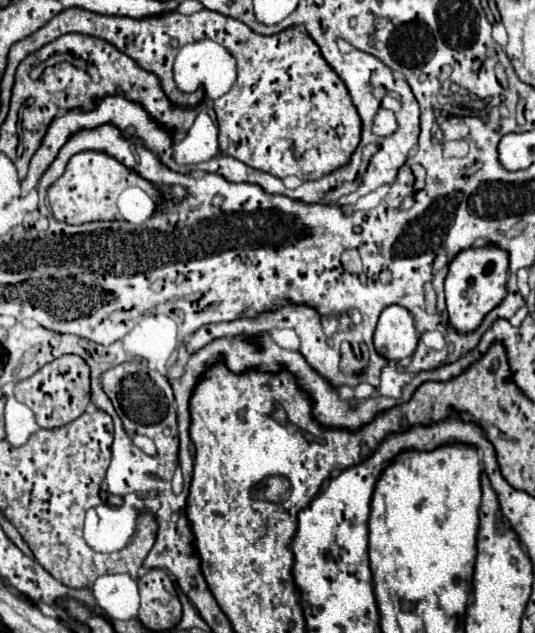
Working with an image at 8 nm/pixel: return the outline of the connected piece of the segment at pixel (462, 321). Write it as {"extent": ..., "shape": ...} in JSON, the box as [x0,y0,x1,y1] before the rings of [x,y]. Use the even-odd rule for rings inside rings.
{"extent":[446,248,508,334],"shape":[[[468,248],[460,252],[446,276],[446,306],[450,326],[458,334],[474,332],[484,316],[494,310],[506,296],[506,280],[508,280],[508,254],[500,252],[500,248]]]}

